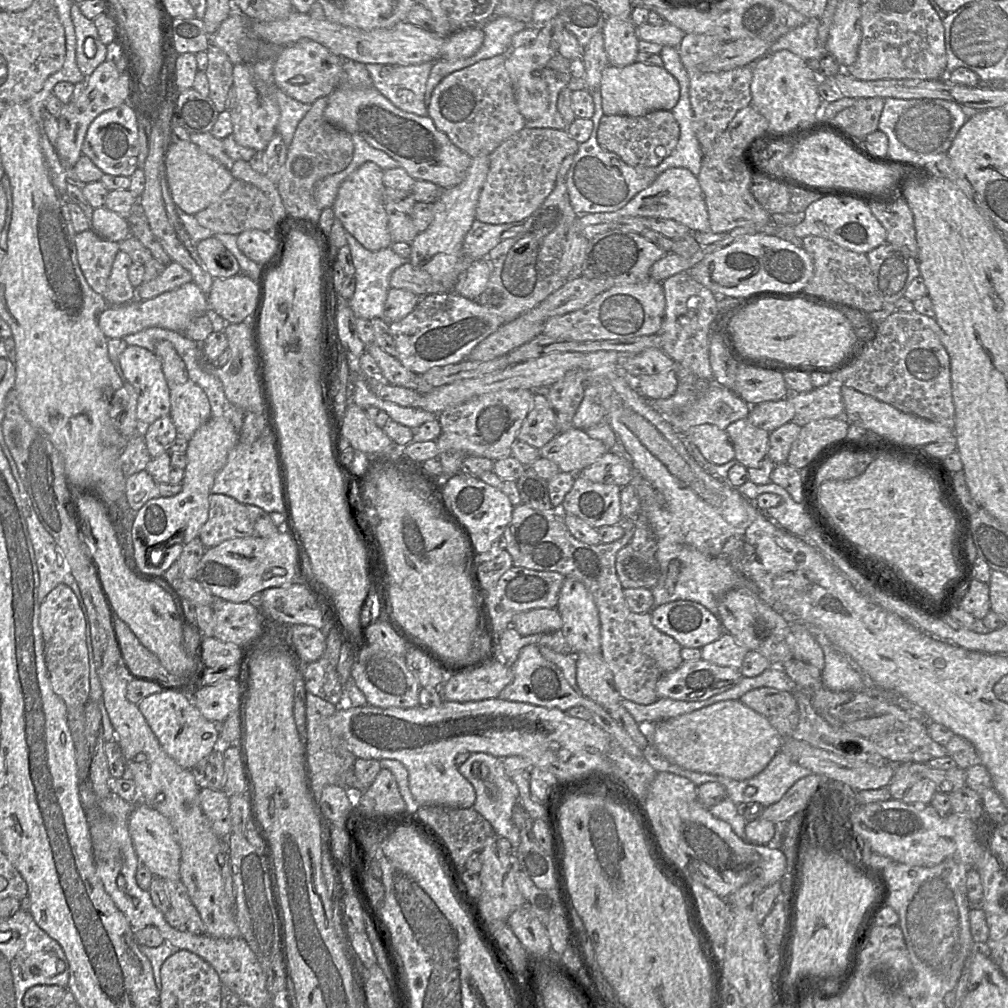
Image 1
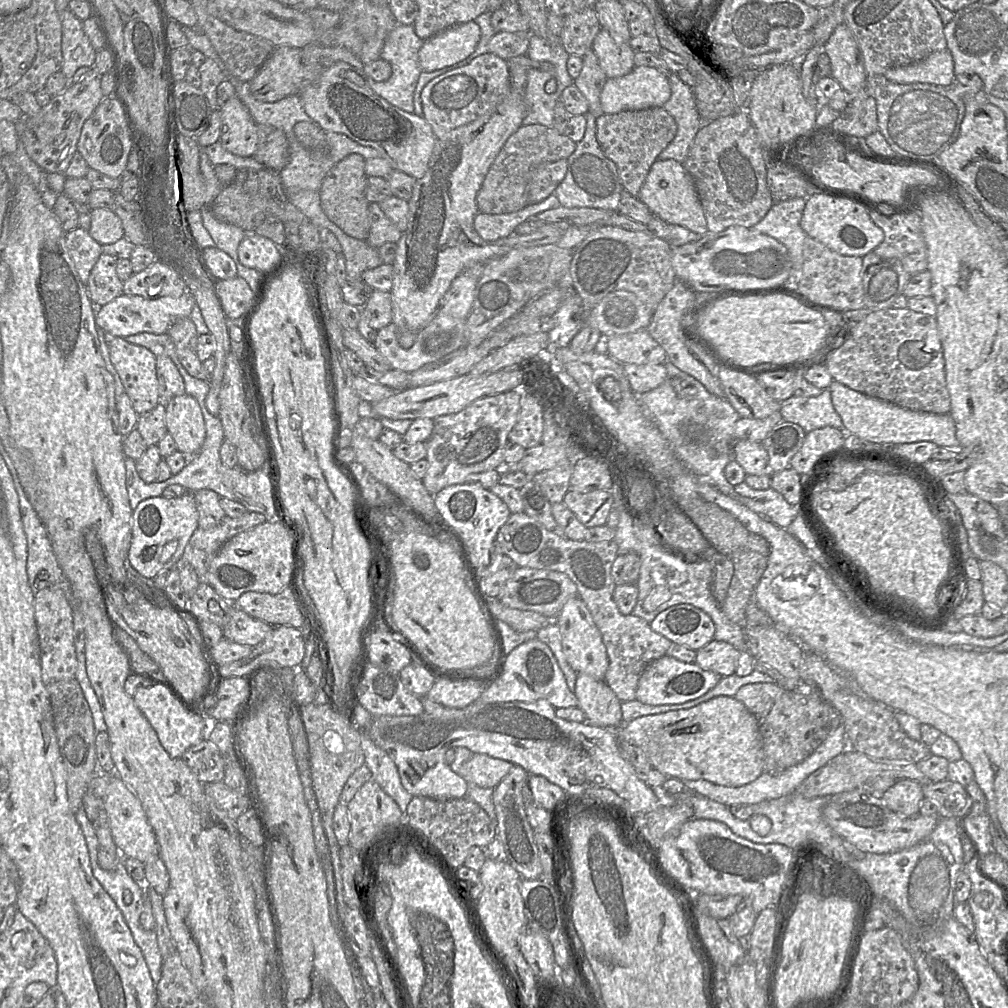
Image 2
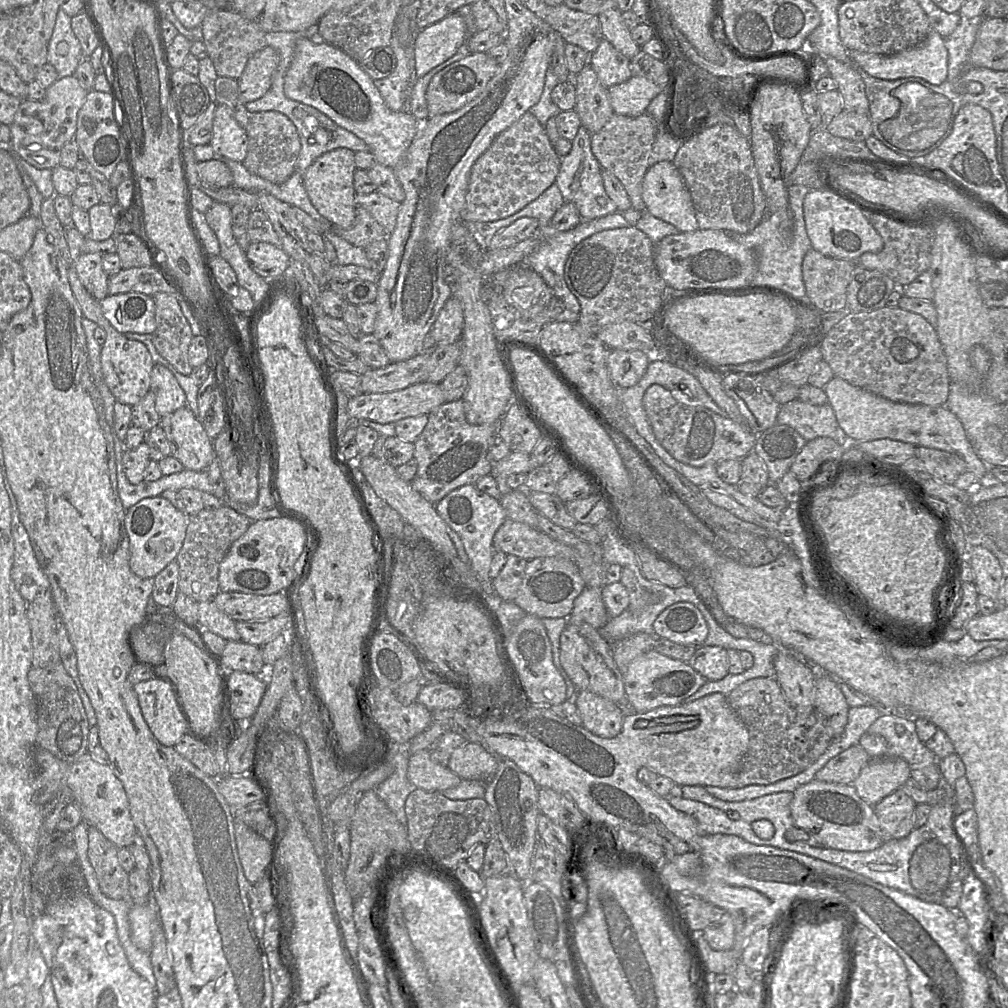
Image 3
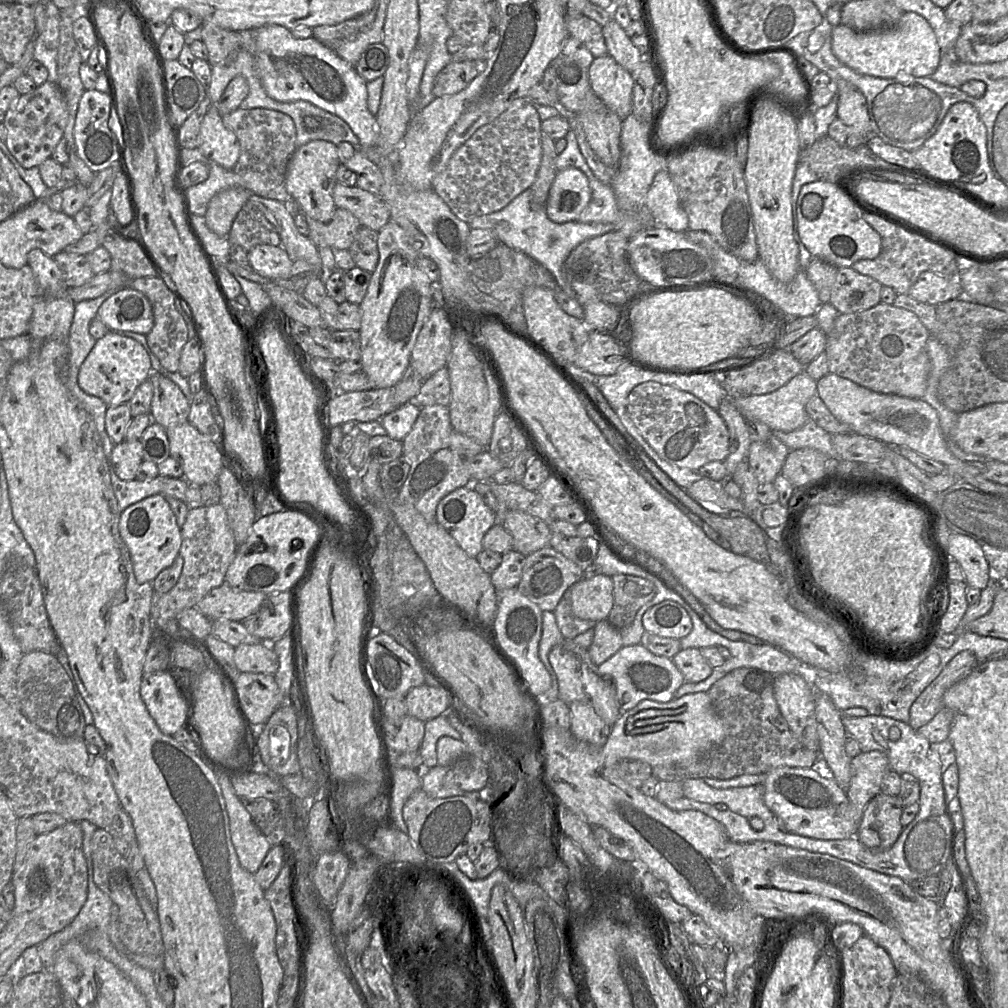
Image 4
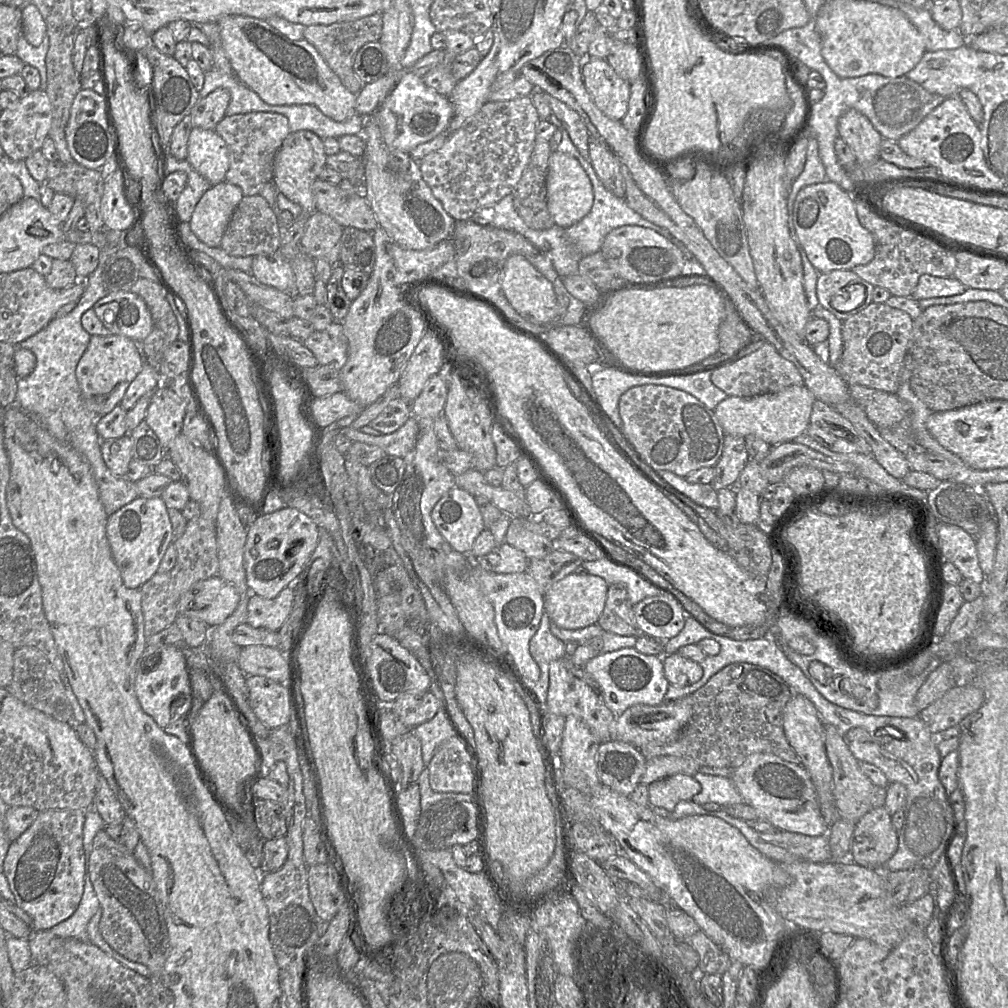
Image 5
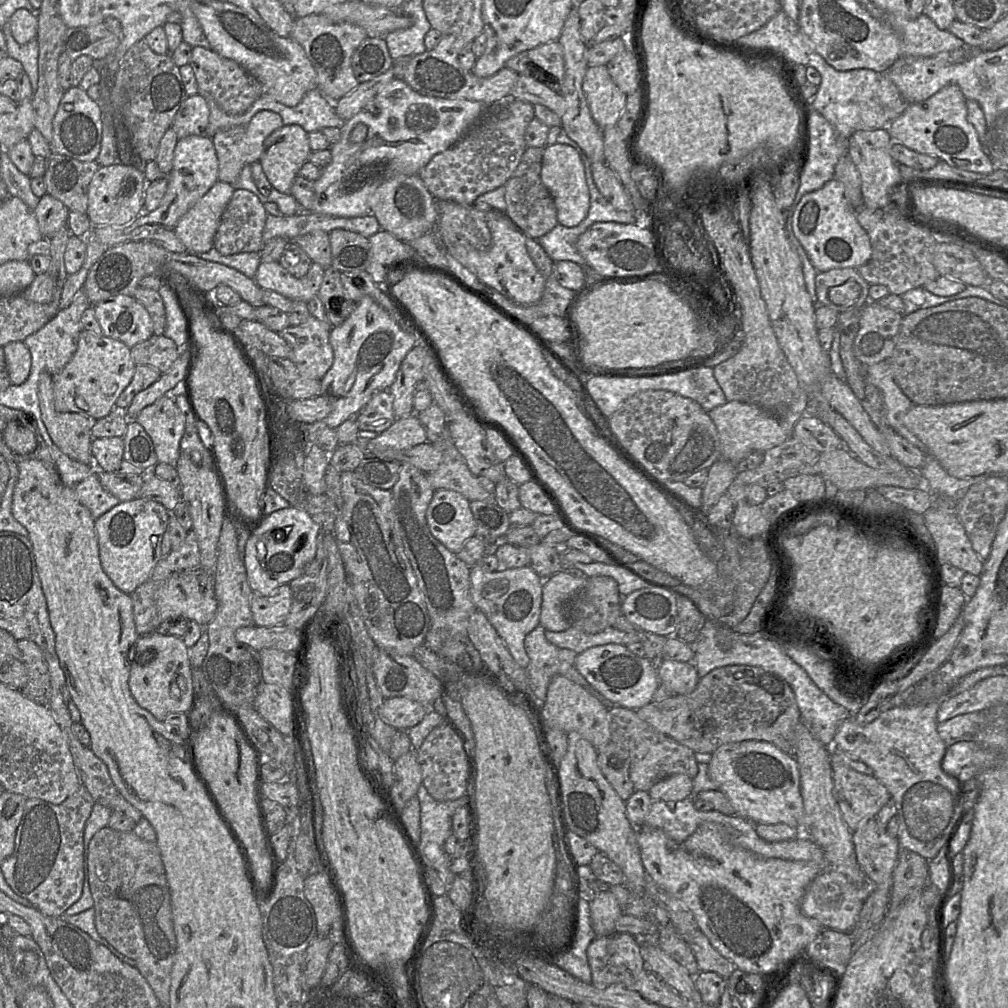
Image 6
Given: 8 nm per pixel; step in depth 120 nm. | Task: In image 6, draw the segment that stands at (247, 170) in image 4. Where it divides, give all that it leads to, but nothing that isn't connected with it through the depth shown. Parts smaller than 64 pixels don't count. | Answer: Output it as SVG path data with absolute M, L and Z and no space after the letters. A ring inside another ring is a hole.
M263 110L256 113L245 126L233 126L216 132L212 140L219 164L218 180L235 185L242 169L246 165L260 160L264 150L265 139L283 125L283 120L279 114Z

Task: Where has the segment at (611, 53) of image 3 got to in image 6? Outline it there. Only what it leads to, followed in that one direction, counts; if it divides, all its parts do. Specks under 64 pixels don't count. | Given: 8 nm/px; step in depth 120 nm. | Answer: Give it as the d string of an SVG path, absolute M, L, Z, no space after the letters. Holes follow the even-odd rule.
M589 66L582 89L595 123L601 129L616 126L625 108L627 95L615 84L607 66Z

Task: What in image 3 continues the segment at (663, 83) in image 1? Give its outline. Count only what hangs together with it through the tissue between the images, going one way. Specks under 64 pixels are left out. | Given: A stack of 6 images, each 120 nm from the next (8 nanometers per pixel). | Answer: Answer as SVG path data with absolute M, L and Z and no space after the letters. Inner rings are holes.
M632 76L626 82L608 88L614 114L627 117L645 113L651 101L660 93L658 85L640 76Z

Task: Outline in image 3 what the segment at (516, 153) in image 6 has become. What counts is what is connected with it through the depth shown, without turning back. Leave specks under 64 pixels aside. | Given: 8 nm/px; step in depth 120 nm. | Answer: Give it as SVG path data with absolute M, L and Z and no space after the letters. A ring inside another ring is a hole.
M525 112L509 128L501 132L489 148L477 159L471 168L466 205L462 212L462 222L490 222L513 215L537 199L555 181L560 169L561 158L551 145L544 126L530 112Z

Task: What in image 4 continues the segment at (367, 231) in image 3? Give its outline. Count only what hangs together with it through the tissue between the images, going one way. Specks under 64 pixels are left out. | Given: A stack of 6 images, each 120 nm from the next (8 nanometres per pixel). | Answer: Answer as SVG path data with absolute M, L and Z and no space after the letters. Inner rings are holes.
M337 208L332 219L325 223L306 217L309 227L308 238L317 246L331 249L348 250L354 240L357 230L361 227L358 219L348 210Z

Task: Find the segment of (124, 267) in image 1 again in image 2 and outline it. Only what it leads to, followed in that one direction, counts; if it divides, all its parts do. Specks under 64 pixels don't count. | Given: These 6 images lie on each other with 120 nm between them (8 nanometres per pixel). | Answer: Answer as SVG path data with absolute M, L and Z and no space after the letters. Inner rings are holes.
M102 253L91 270L86 287L95 307L102 307L123 294L123 282L116 273L117 260Z

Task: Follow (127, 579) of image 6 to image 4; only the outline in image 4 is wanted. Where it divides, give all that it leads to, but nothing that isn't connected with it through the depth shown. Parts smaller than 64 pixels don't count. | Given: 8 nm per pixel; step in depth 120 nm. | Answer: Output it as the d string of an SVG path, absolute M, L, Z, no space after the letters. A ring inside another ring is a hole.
M162 494L149 496L127 507L120 515L118 527L128 547L134 575L139 584L152 582L179 555L182 544L181 527Z

